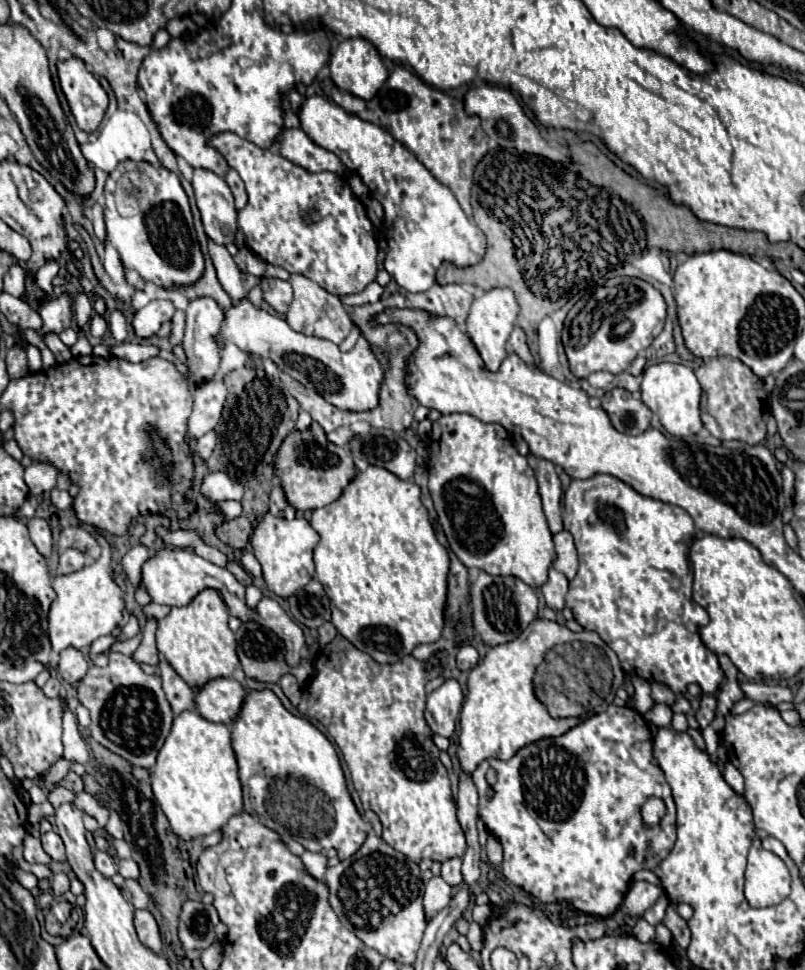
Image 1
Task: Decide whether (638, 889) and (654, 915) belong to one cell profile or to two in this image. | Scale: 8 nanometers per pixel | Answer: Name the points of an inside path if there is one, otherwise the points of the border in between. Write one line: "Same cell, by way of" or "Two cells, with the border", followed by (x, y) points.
Two cells, with the border (643, 917), (644, 913), (649, 908), (651, 908), (651, 906), (653, 906), (653, 904), (655, 904), (655, 902), (662, 895), (665, 894)

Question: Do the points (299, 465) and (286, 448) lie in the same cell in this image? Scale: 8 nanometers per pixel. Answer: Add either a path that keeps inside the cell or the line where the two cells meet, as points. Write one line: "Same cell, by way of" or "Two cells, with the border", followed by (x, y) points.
Same cell, by way of (289, 460)

